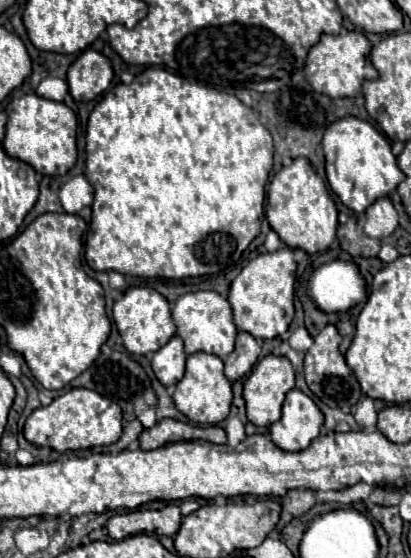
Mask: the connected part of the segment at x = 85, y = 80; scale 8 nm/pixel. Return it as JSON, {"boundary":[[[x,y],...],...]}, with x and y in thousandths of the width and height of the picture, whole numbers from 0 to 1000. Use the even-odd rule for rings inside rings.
{"boundary":[[[209,86],[165,122],[165,154],[185,183],[214,183],[243,172],[273,147],[273,118],[258,100]]]}

